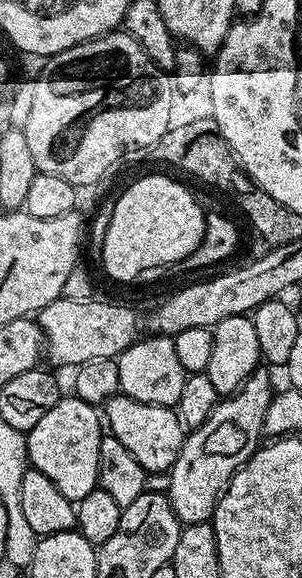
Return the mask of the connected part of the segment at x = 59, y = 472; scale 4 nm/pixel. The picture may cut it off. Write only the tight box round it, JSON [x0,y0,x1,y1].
[27,395,103,503]

